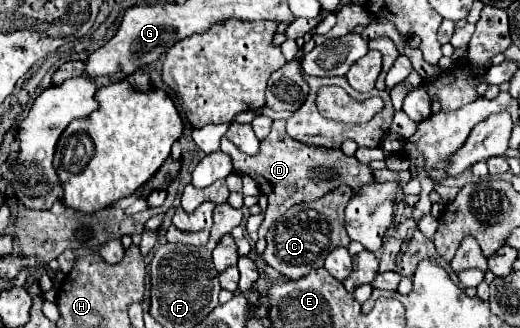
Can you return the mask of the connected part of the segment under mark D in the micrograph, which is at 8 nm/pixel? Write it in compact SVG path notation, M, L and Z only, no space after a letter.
M274 121L272 131L266 139L260 143L260 153L254 157L242 153L232 141L222 137L220 149L232 157L234 169L240 169L244 175L252 177L260 191L268 197L268 211L264 215L264 221L258 229L258 239L266 235L270 225L284 215L294 203L302 201L314 201L324 197L330 191L336 191L340 185L348 185L354 193L360 193L364 185L376 183L372 169L368 165L358 163L358 159L344 155L340 149L328 149L328 147L316 147L316 145L304 145L292 137L286 135L284 121Z

